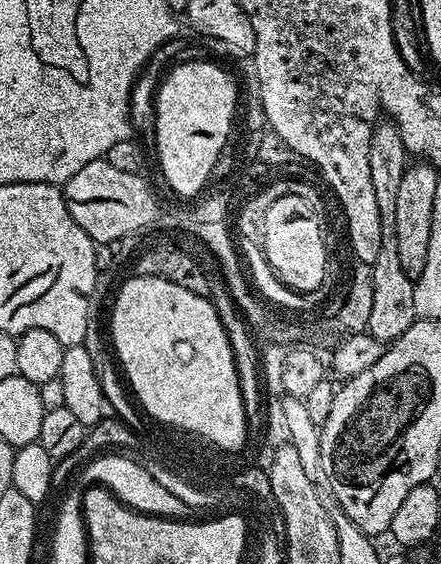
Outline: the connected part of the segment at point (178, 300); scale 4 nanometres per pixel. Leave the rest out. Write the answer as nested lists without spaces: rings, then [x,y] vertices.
[[[135,276],[129,278],[129,282],[117,292],[116,303],[112,306],[112,334],[110,333],[110,342],[114,347],[114,354],[118,359],[119,369],[126,379],[135,401],[142,407],[143,413],[148,413],[157,423],[163,419],[168,419],[168,422],[188,427],[190,432],[206,434],[208,438],[214,440],[217,451],[242,449],[244,441],[250,437],[250,431],[244,405],[242,404],[242,388],[238,384],[238,368],[235,367],[234,352],[230,348],[230,340],[226,336],[226,328],[222,328],[222,320],[218,320],[218,312],[214,312],[214,308],[208,298],[203,298],[194,292],[190,292],[190,288],[186,288],[182,284],[174,284],[170,280],[162,280],[161,278],[138,278]]]

